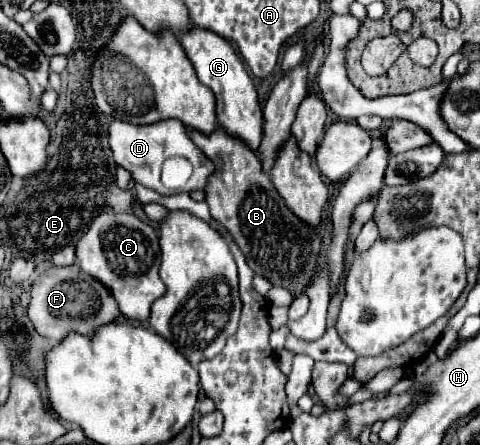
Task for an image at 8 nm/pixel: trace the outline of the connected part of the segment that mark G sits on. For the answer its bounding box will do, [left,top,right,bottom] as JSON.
[178,25,264,151]

